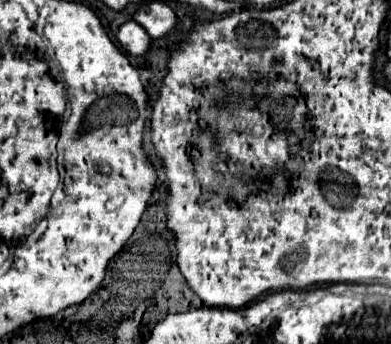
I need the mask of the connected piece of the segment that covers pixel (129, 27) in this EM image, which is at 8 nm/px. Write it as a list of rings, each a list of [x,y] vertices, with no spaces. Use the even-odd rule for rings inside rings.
[[[135,21],[123,23],[117,33],[117,39],[119,39],[123,51],[129,55],[145,55],[153,43],[149,33],[145,33],[145,29]]]

